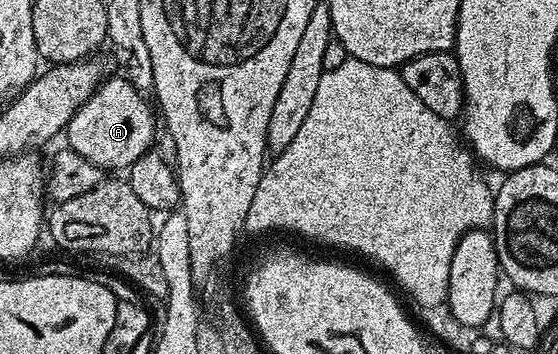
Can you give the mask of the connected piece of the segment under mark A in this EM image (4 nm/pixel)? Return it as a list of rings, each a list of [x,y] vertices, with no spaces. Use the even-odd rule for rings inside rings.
[[[125,77],[105,78],[69,121],[66,128],[67,146],[73,147],[79,155],[86,157],[86,161],[94,161],[94,165],[105,169],[131,167],[134,161],[138,161],[138,157],[153,150],[158,138],[157,112],[153,104],[148,104],[144,99],[145,92],[136,88]]]

